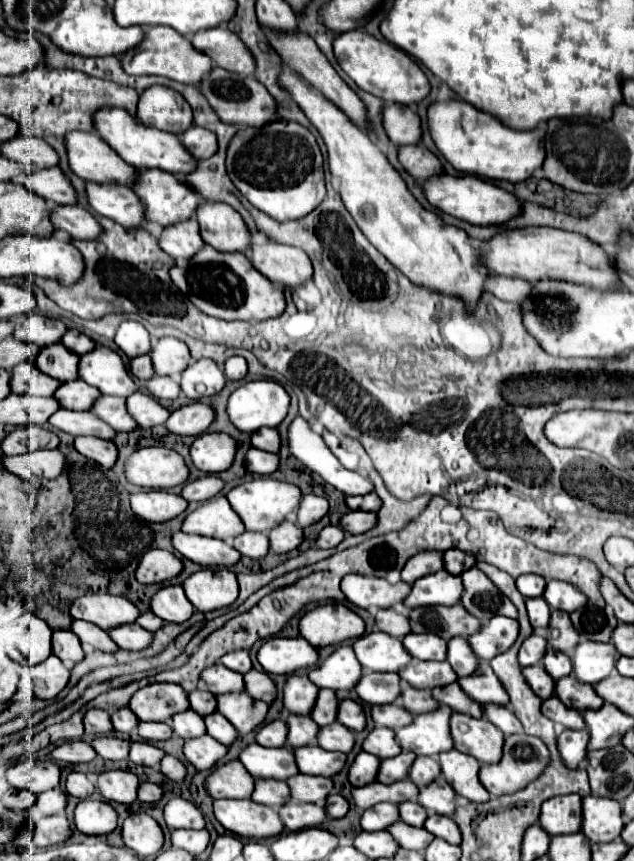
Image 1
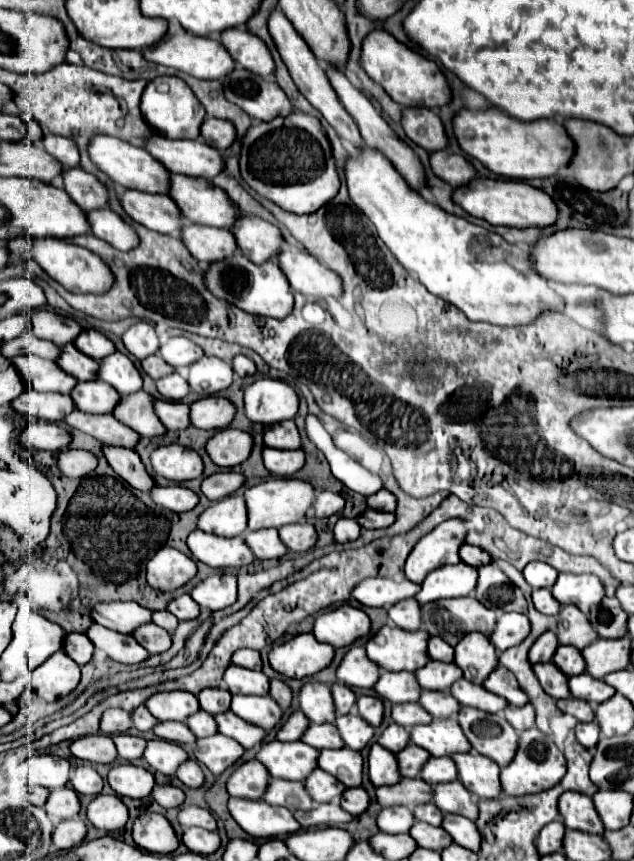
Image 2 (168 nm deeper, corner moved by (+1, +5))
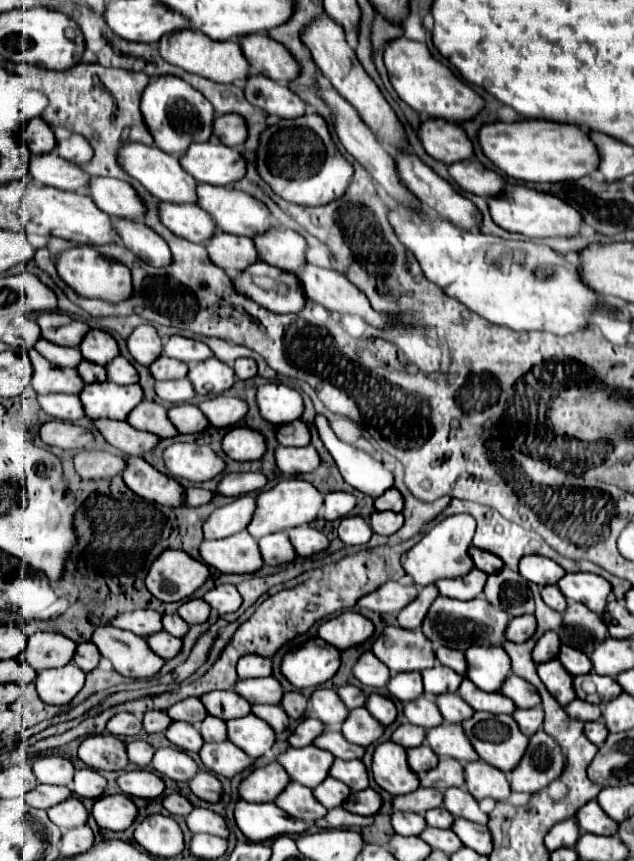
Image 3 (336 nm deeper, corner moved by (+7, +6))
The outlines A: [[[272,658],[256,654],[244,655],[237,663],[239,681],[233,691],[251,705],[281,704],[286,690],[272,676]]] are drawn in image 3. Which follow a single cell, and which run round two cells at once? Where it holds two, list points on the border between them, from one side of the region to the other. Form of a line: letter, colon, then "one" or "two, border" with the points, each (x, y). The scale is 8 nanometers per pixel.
A: two, border (271, 676), (255, 677), (239, 680)

